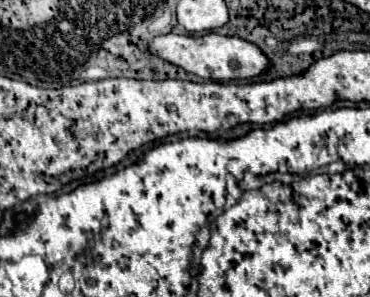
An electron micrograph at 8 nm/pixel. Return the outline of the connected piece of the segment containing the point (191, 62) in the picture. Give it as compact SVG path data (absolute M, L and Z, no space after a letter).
M167 34L155 38L151 42L151 52L169 60L175 66L181 66L185 72L193 72L201 78L211 78L217 82L245 80L265 74L271 68L271 60L267 54L253 42L243 40L239 36L221 36L221 34L205 34L205 36L177 36Z

